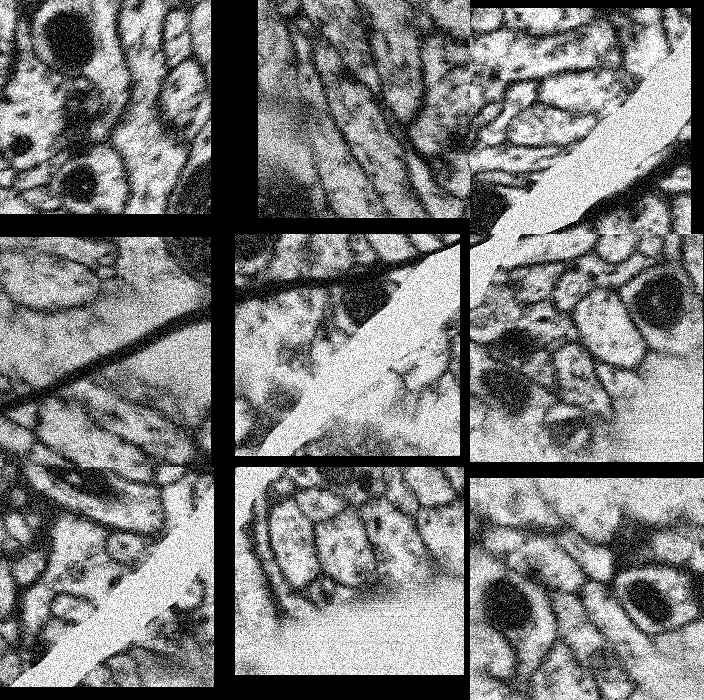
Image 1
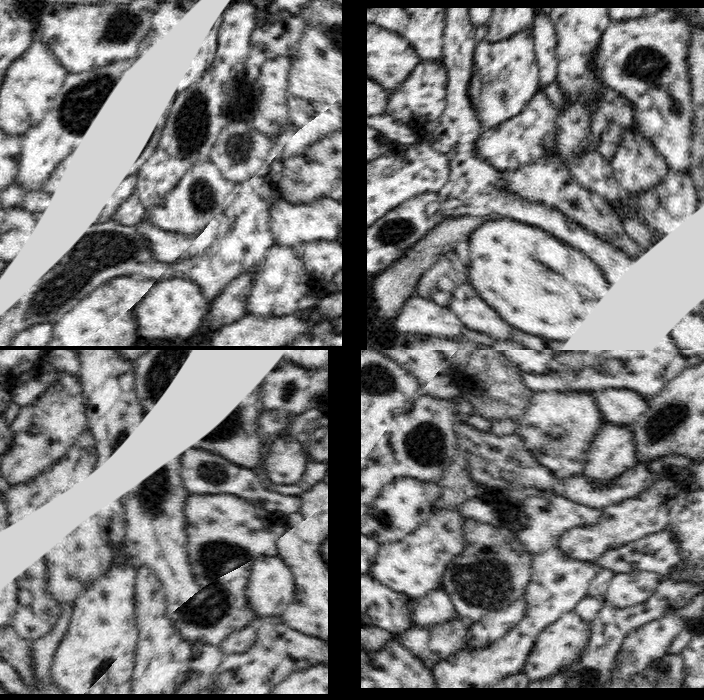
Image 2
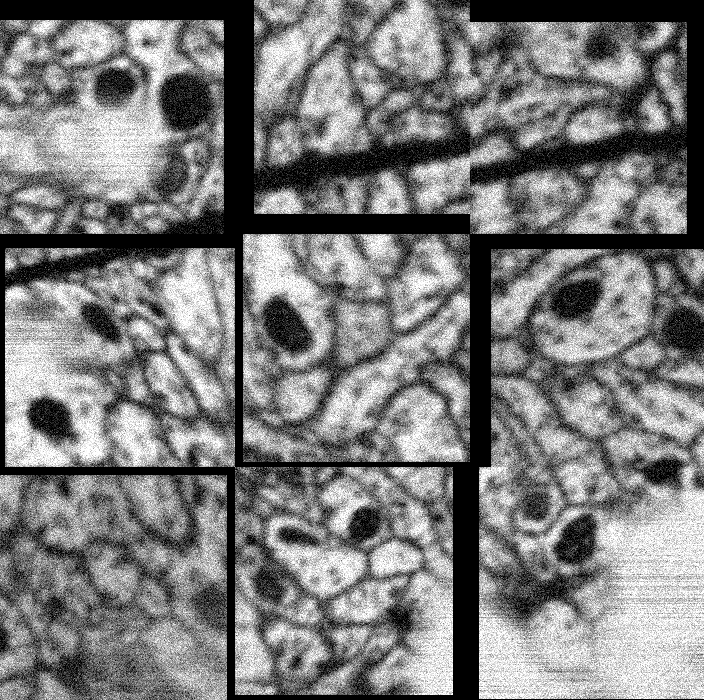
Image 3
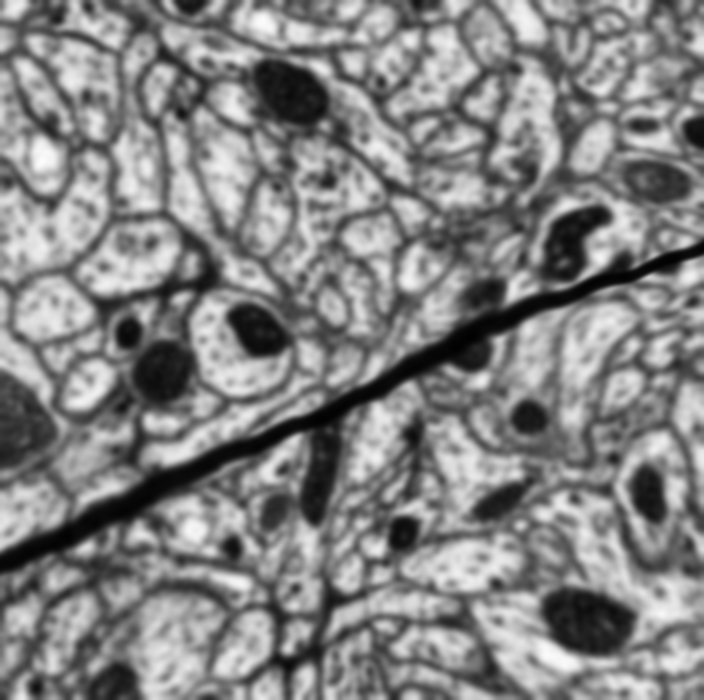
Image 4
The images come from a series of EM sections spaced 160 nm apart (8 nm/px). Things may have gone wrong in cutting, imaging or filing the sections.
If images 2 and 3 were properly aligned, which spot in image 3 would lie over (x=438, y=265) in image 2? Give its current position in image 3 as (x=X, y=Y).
(x=674, y=312)

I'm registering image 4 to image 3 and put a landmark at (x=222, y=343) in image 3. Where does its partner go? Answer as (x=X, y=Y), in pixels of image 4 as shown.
(x=554, y=351)

